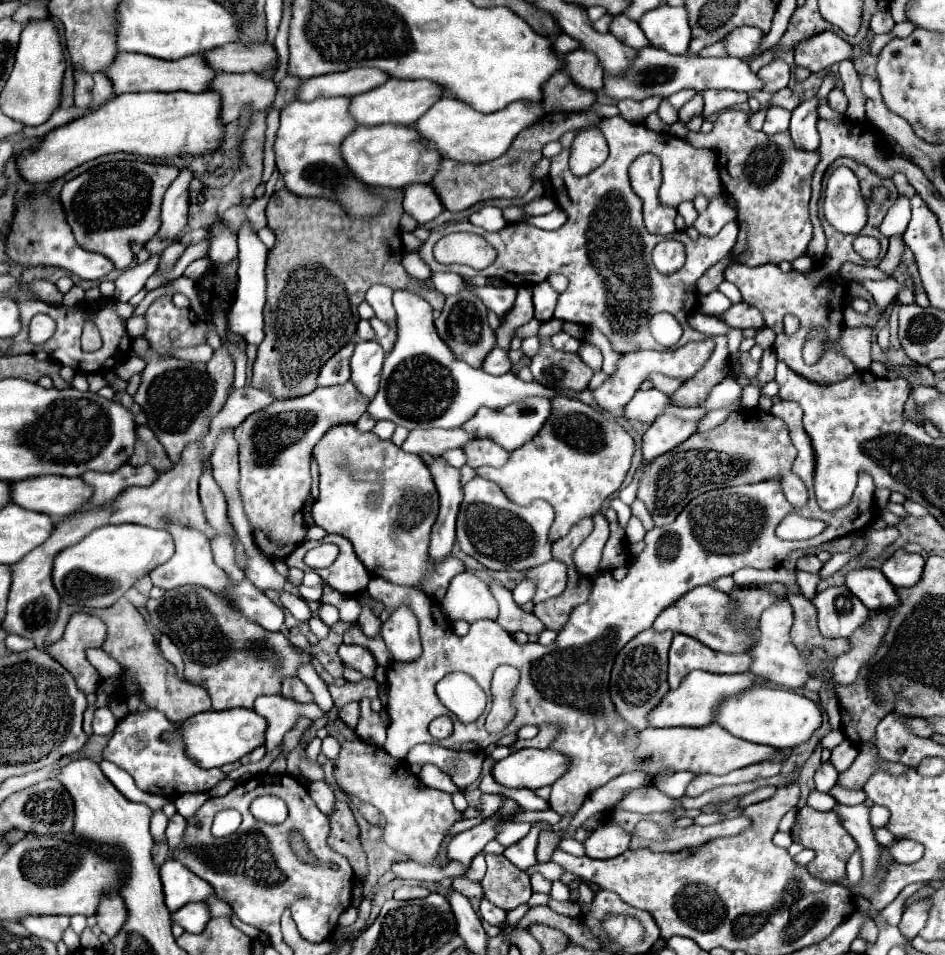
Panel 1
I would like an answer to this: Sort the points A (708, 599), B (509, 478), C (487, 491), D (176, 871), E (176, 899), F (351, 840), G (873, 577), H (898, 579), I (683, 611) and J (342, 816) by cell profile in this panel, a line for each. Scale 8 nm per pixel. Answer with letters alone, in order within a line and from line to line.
A I
B
C
D E
F J
G
H

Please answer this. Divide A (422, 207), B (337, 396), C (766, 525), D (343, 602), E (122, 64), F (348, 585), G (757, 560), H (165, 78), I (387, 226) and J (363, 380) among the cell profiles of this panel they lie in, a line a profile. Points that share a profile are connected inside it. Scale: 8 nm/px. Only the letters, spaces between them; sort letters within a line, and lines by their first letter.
A
B
C G
D
E H
F
I
J

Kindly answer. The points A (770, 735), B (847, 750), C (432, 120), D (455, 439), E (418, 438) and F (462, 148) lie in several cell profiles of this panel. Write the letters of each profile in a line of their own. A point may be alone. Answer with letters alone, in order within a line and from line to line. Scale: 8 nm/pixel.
A
B
C F
D E

